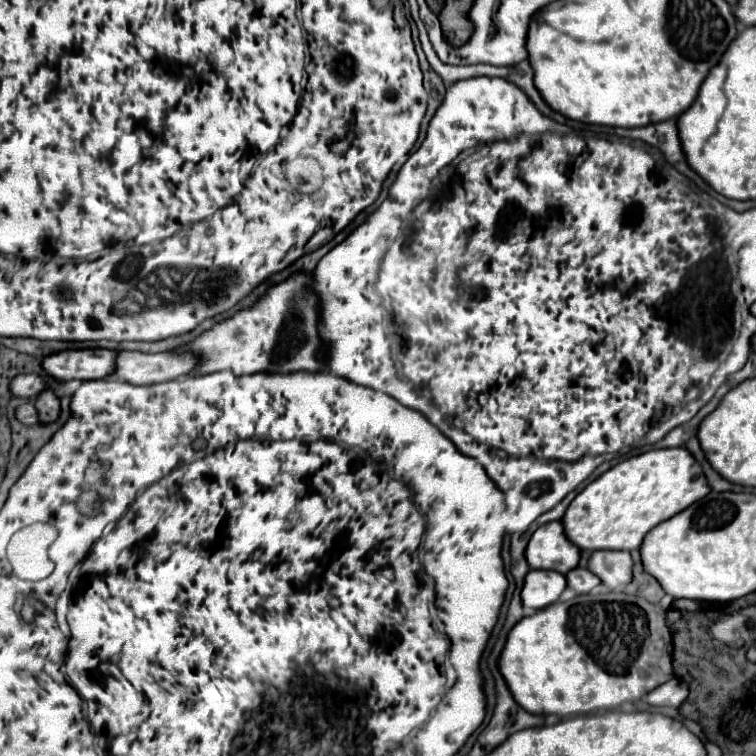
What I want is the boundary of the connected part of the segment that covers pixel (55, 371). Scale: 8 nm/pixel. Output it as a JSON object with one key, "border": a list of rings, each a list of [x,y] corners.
{"border":[[[66,350],[42,360],[44,370],[56,380],[100,380],[116,372],[116,350]]]}

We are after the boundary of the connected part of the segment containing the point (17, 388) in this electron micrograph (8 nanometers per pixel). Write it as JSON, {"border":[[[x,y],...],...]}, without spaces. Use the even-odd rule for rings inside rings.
{"border":[[[18,374],[12,384],[10,384],[10,392],[18,398],[36,398],[40,392],[46,390],[46,384],[42,382],[42,378],[38,374]]]}

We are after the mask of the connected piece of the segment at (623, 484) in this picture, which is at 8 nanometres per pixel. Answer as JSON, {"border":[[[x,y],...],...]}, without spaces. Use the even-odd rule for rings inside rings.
{"border":[[[664,448],[664,450],[648,450],[640,456],[628,458],[602,476],[598,476],[594,482],[590,482],[568,506],[562,522],[566,536],[580,546],[582,550],[638,550],[646,532],[650,532],[660,522],[676,516],[690,504],[698,502],[710,492],[710,486],[706,482],[706,476],[702,472],[702,466],[694,460],[694,456],[684,448]]]}

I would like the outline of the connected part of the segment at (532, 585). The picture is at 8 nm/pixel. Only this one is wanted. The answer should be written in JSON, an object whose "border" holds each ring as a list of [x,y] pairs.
{"border":[[[532,570],[522,588],[522,602],[526,608],[546,608],[554,604],[566,590],[566,576],[552,570]]]}

